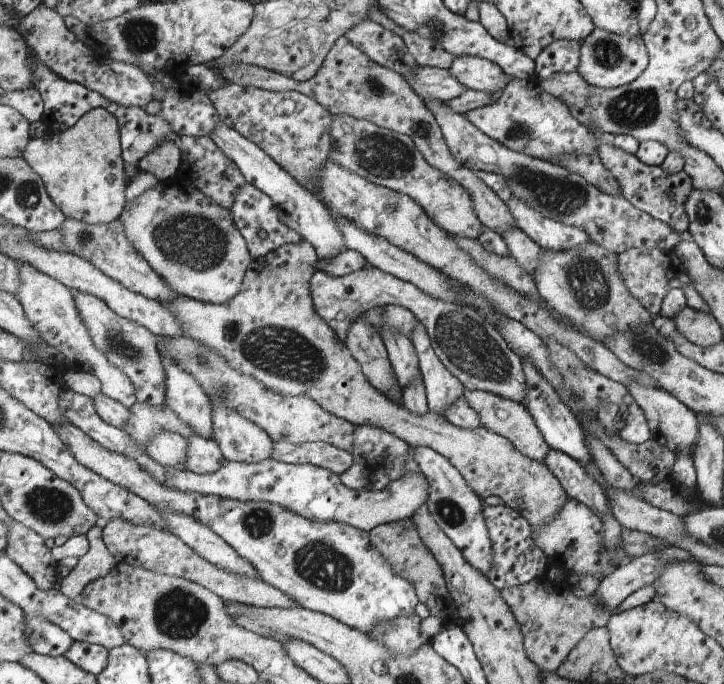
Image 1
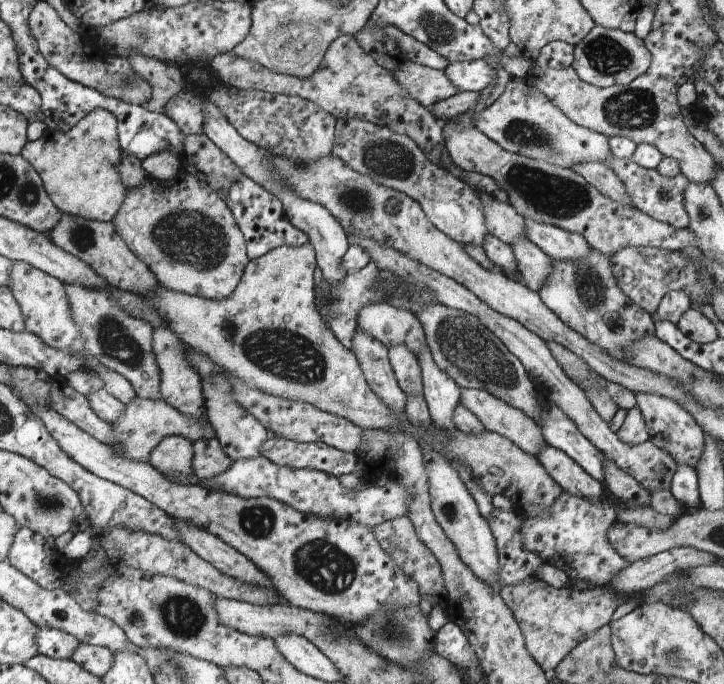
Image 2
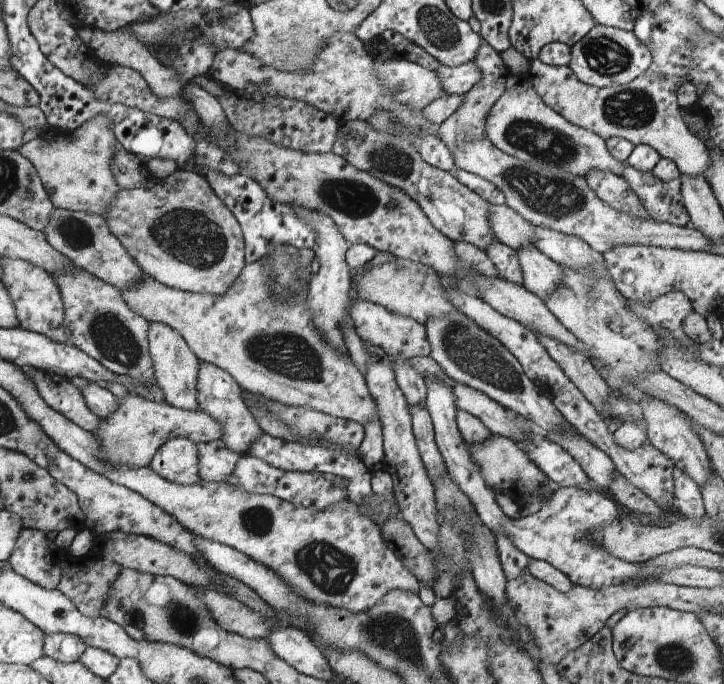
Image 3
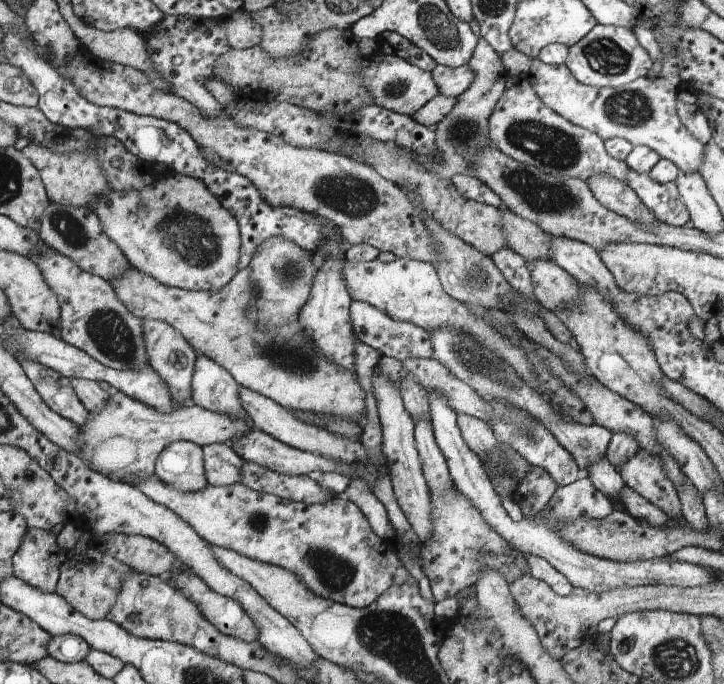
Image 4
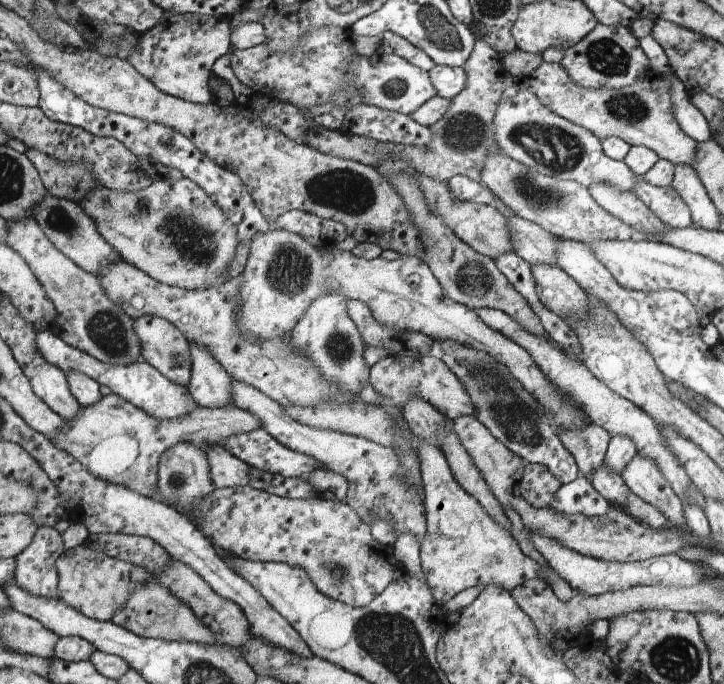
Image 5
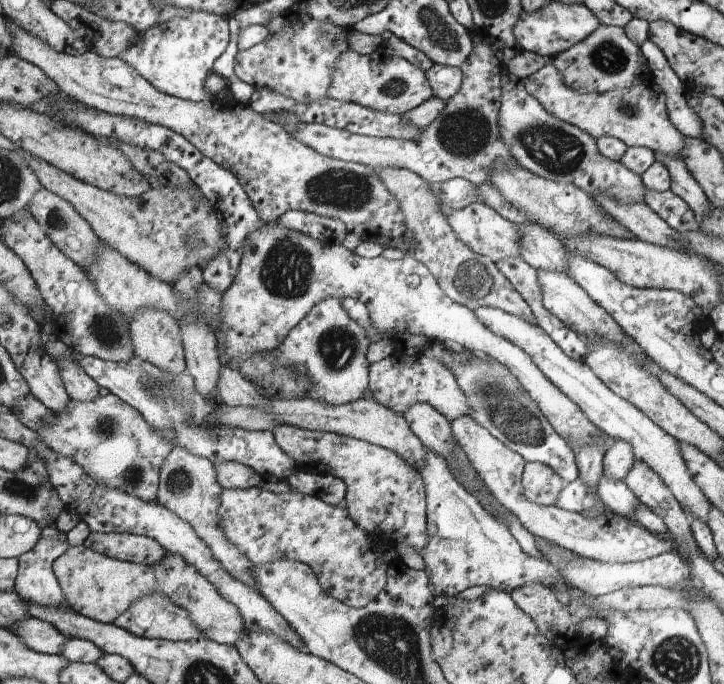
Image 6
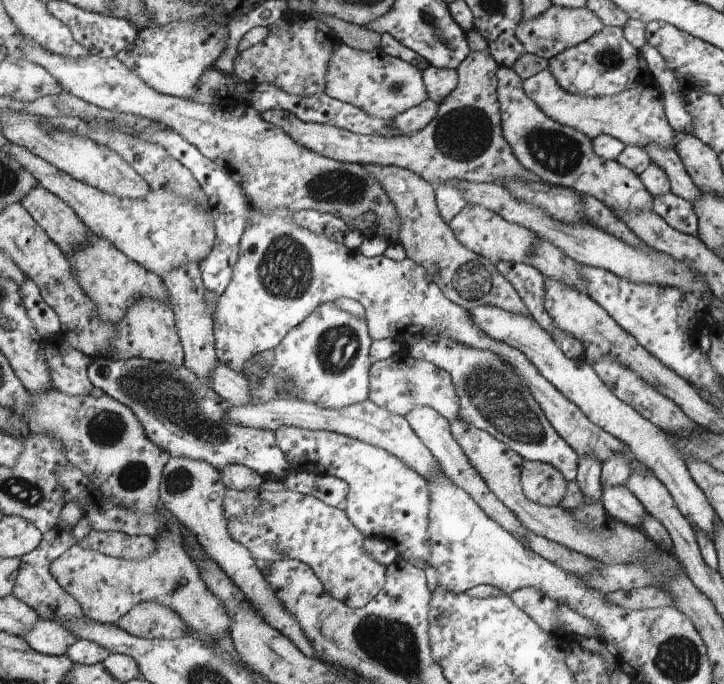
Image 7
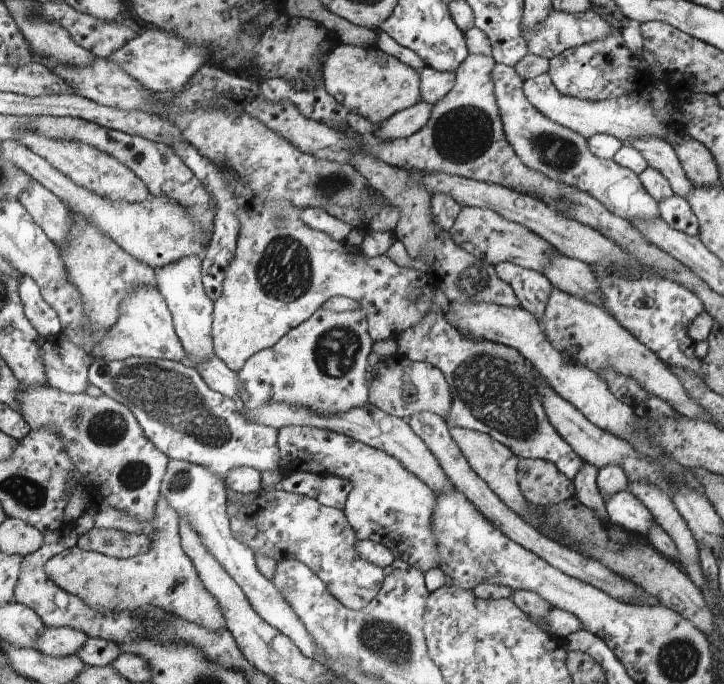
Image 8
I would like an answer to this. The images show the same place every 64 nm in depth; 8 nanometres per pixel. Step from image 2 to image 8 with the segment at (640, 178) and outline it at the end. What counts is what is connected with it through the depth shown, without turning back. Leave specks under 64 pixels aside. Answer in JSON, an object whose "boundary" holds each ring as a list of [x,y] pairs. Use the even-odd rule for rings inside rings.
{"boundary":[[[673,195],[659,204],[661,217],[664,222],[686,236],[698,237],[700,233],[700,220],[694,214],[693,207],[685,197]]]}

